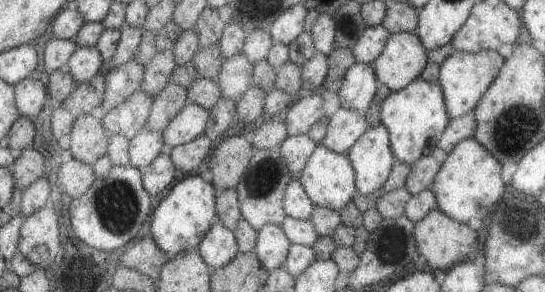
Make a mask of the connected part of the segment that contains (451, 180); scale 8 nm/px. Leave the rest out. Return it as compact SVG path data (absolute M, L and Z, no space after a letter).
M471 136L460 140L447 153L427 189L434 194L437 209L454 221L466 223L470 218L485 214L487 208L493 208L493 204L509 192L499 177L500 168L500 162Z

